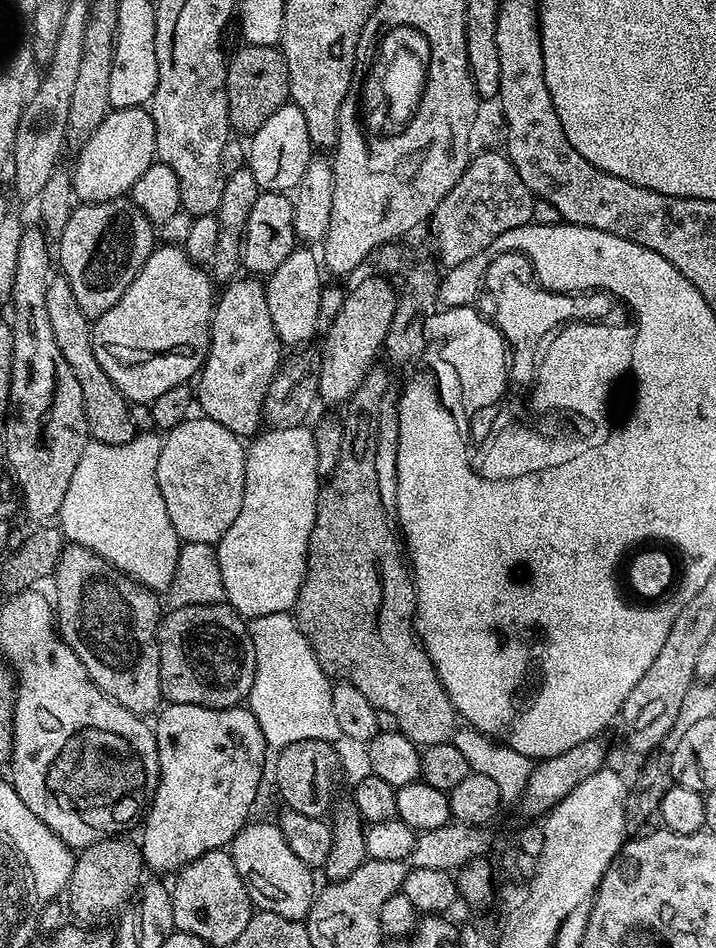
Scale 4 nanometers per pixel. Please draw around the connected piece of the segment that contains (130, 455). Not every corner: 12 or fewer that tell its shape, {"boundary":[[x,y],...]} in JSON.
{"boundary":[[162,440],[89,442],[62,498],[65,541],[164,594],[182,542]]}

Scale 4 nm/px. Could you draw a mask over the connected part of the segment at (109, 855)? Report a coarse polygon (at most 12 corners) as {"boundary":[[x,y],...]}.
{"boundary":[[123,835],[79,849],[66,889],[77,921],[137,895],[146,872]]}

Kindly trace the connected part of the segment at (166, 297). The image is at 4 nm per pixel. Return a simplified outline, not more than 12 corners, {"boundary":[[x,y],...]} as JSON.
{"boundary":[[156,246],[92,325],[132,404],[204,367],[218,299],[183,247]]}

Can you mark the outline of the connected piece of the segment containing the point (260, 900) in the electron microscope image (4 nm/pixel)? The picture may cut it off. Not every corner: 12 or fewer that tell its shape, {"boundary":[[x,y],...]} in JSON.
{"boundary":[[249,822],[230,851],[259,911],[298,921],[313,869],[275,823]]}

